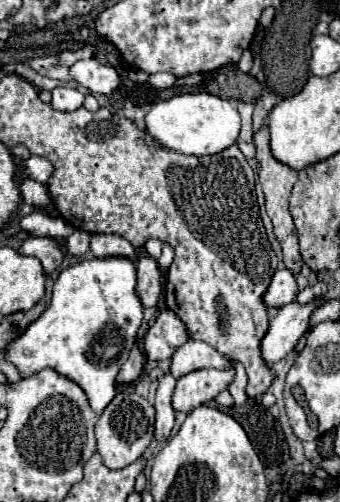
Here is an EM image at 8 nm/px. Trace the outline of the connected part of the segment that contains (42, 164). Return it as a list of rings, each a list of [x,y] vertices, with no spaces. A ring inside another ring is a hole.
[[[30,156],[26,160],[20,160],[20,164],[16,164],[16,182],[22,182],[24,178],[30,178],[30,180],[36,180],[40,184],[46,184],[52,170],[54,168],[46,158]]]

